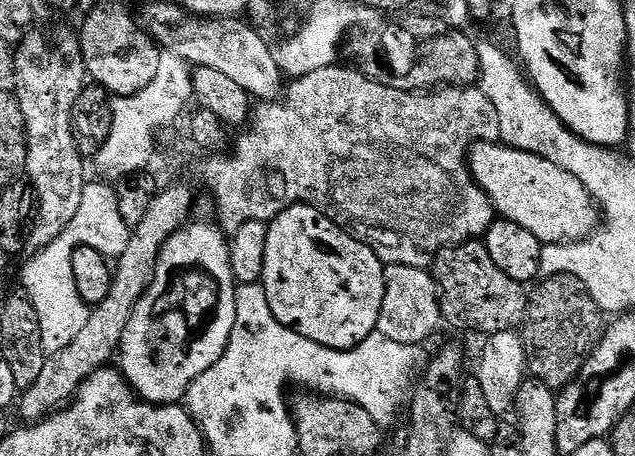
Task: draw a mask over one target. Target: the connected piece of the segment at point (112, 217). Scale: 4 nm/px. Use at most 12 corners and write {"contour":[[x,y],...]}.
{"contour":[[85,187],[66,230],[28,259],[24,293],[42,348],[71,344],[91,306],[80,298],[73,253],[120,252],[131,228],[116,189]]}

